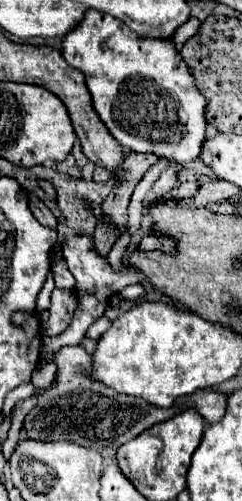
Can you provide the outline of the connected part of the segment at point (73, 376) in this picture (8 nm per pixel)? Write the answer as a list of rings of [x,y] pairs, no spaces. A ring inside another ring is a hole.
[[[61,347],[55,355],[57,363],[57,377],[55,385],[49,393],[45,393],[37,407],[25,417],[25,431],[31,439],[49,439],[49,441],[73,441],[83,447],[91,449],[105,449],[105,447],[121,447],[123,443],[131,441],[135,435],[143,433],[151,425],[173,417],[179,411],[195,407],[207,423],[217,423],[225,413],[225,395],[213,389],[203,389],[199,393],[191,393],[191,397],[183,397],[171,409],[157,409],[143,401],[141,397],[131,397],[113,391],[111,387],[95,381],[91,377],[93,361],[83,347]]]

